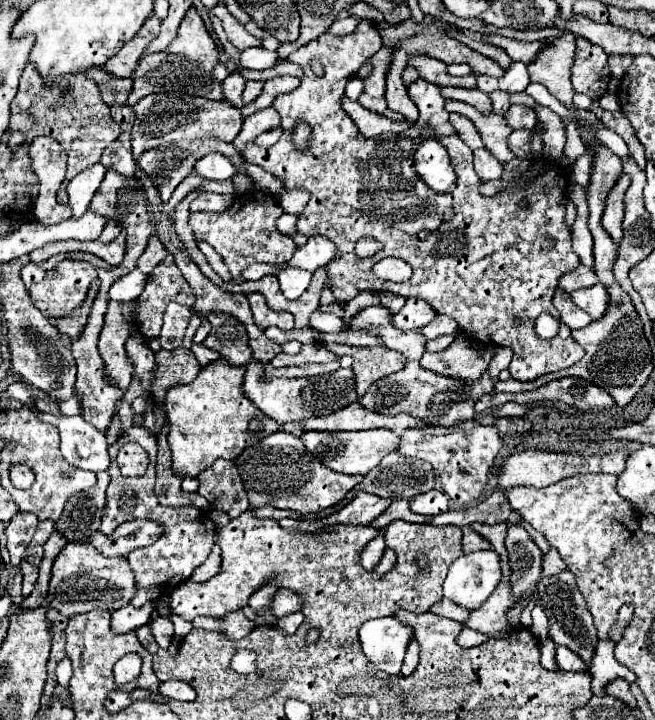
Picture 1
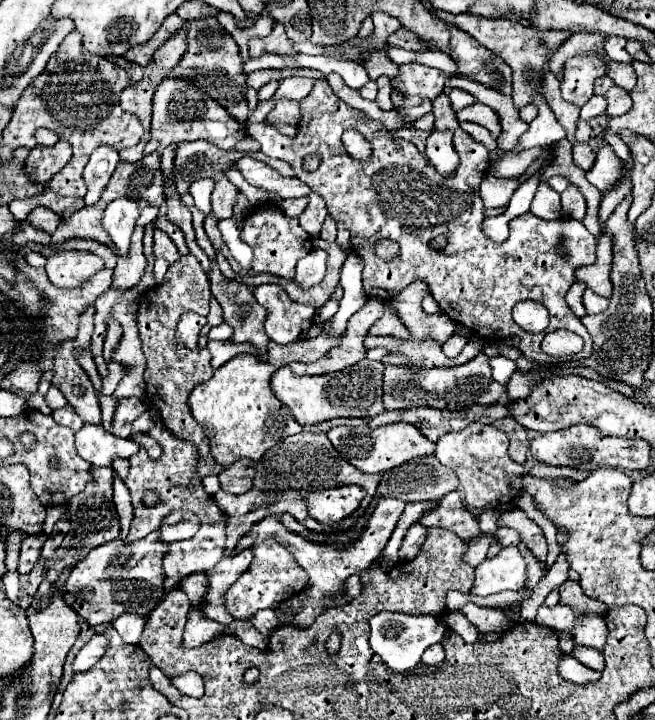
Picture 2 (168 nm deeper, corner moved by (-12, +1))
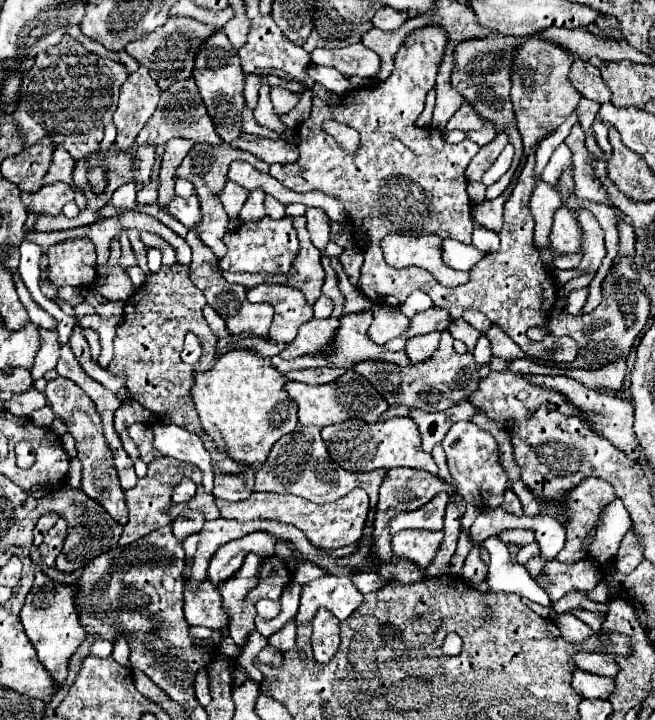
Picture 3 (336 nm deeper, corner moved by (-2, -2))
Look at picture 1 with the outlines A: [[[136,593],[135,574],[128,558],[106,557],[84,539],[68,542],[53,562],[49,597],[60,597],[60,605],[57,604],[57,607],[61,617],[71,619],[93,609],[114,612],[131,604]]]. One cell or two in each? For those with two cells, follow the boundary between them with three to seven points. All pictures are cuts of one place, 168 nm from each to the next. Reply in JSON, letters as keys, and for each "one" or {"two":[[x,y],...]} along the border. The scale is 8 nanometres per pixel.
{"A":"one"}

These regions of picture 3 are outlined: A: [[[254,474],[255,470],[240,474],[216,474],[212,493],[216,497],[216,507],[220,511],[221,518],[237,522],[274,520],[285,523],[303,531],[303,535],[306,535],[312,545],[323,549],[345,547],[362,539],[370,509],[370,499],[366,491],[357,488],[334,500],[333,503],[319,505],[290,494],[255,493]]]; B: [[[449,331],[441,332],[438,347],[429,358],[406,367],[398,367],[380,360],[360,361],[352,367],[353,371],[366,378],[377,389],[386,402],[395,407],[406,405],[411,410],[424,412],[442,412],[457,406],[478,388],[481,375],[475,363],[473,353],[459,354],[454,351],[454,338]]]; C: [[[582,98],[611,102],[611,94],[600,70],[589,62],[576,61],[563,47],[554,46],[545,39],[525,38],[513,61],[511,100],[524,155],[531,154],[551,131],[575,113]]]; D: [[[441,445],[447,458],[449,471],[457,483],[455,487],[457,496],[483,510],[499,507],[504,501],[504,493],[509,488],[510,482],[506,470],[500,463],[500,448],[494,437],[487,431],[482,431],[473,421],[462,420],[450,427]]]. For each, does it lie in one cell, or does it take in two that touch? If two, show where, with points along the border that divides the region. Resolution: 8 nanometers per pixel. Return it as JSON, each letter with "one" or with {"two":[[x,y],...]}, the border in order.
{"A":{"two":[[253,492],[247,498],[237,501],[216,498]]},"B":"one","C":{"two":[[575,61],[569,66],[567,79],[583,97]]},"D":"one"}

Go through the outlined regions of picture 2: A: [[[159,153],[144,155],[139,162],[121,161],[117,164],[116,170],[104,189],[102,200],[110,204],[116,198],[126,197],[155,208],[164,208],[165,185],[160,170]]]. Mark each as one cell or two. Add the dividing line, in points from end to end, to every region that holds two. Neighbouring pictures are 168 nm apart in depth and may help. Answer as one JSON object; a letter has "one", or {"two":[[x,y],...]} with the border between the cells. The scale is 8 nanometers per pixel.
{"A":"one"}

